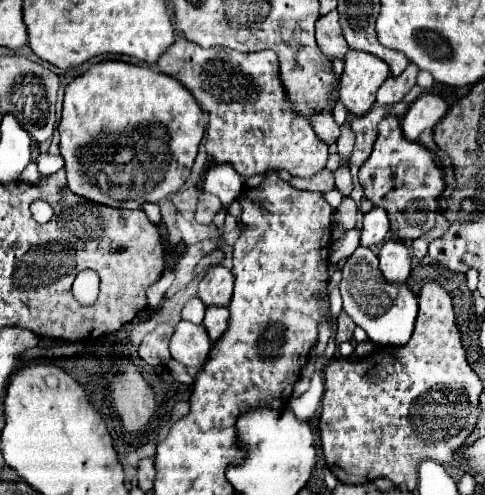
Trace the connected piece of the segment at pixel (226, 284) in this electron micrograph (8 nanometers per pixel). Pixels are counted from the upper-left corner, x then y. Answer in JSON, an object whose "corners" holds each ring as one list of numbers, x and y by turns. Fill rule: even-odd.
{"corners":[[224,265,210,267,198,283,198,299,206,305,220,305,228,307,232,299,234,287,234,273]]}

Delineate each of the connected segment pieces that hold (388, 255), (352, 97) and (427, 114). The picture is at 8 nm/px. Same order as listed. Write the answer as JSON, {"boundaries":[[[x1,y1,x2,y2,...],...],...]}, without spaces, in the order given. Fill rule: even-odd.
{"boundaries":[[[386,241,378,253,380,271,390,283,404,283,410,275,410,253,402,241]],[[364,51,348,53,344,61,344,73,340,77,340,103,354,117,366,115,374,101,378,87,390,75,388,65]],[[422,95,420,99,416,99,412,103,412,107,408,109,406,117,402,119,402,129,404,135,412,141,418,139,418,135,426,129,434,129,436,123,440,123,440,119,448,113,448,103,444,99,440,99,438,95]]]}

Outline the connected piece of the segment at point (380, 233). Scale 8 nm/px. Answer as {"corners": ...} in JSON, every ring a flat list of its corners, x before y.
{"corners":[[374,207,370,213,364,215,364,227,362,227,362,245,374,247,386,239,386,233,390,229,388,215,384,209]]}

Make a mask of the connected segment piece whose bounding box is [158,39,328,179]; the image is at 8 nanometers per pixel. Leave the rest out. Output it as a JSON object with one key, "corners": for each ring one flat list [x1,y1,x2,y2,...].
{"corners":[[178,39,170,49,158,59,162,73,178,79,208,113,208,135,206,135,206,155,212,163,228,163,242,173,244,179,266,173,268,169,286,169,292,177,310,177,324,169,328,159,328,145,316,137,312,121,302,117,288,105,288,95,284,95,284,85,280,85,280,63,276,53,258,51,258,53,240,53,232,49,210,47,204,49,188,39]]}

